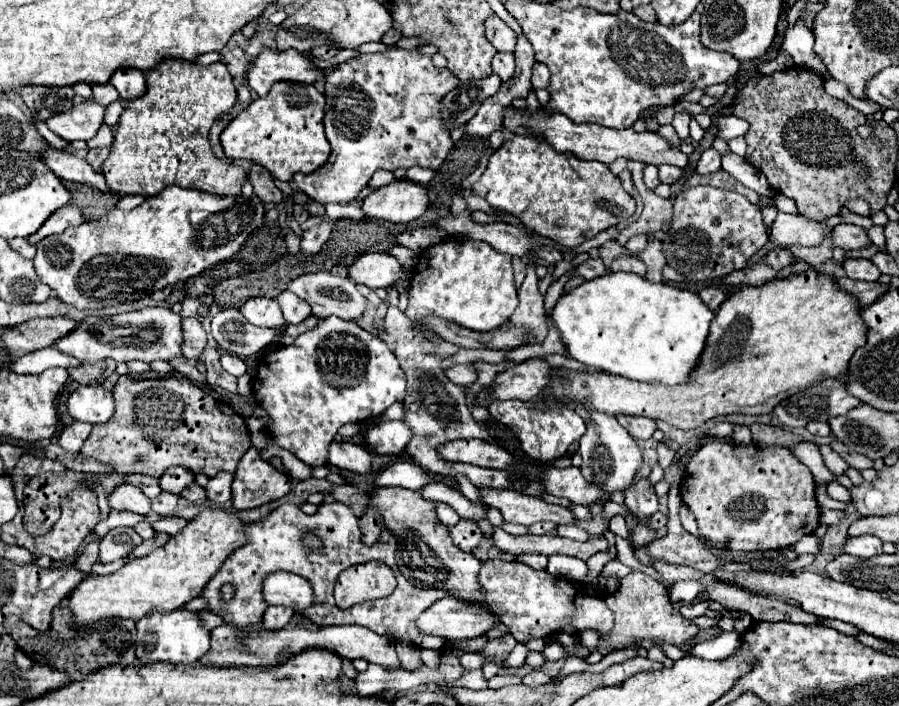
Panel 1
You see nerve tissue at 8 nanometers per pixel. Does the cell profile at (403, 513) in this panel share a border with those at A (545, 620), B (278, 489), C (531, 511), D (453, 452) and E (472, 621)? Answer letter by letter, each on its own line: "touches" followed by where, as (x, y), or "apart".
A: touches (478, 583)
B: apart
C: apart
D: apart
E: touches (466, 600)

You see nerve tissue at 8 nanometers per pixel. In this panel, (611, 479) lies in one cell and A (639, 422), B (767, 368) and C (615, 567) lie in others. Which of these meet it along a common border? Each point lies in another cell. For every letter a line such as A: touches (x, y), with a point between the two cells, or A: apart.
A: touches (625, 428)
B: touches (598, 410)
C: apart

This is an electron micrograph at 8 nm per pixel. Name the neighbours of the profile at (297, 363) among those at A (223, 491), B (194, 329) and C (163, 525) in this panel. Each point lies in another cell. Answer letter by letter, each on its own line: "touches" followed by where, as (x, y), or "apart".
A: apart
B: apart
C: apart

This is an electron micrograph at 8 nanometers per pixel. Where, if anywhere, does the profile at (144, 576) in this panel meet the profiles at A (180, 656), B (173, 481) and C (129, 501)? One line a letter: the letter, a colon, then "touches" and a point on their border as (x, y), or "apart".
A: touches (159, 611)
B: apart
C: apart

